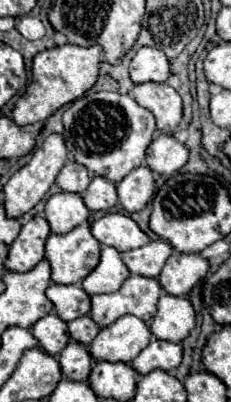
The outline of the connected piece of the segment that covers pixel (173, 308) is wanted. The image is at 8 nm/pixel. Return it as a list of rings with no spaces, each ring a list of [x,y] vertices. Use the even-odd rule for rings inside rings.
[[[164,293],[158,301],[158,313],[150,323],[154,337],[180,343],[190,335],[196,325],[196,313],[188,297],[176,297]]]

